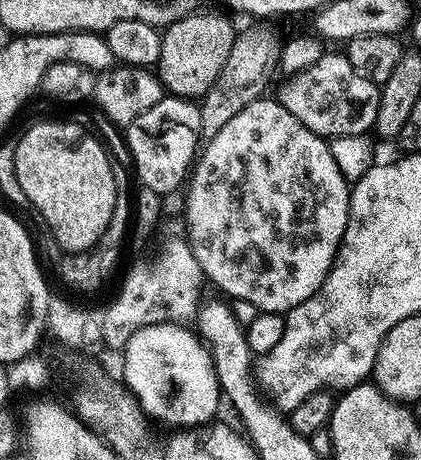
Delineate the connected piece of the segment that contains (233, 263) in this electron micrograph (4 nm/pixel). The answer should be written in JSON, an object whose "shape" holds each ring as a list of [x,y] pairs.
{"shape":[[[258,99],[247,107],[243,107],[243,111],[239,111],[239,115],[235,115],[235,119],[227,122],[223,131],[219,131],[204,142],[203,148],[196,158],[191,180],[187,185],[189,198],[185,201],[185,221],[189,224],[187,242],[193,249],[199,267],[209,281],[213,280],[226,293],[226,295],[224,294],[226,298],[234,297],[237,301],[246,301],[247,304],[254,305],[254,310],[262,313],[285,315],[296,305],[303,303],[311,295],[315,295],[315,291],[319,291],[319,287],[327,279],[329,269],[337,257],[337,249],[341,246],[341,240],[347,228],[351,185],[339,171],[337,161],[329,150],[330,142],[326,138],[315,135],[307,127],[303,127],[303,123],[299,123],[299,119],[295,119],[295,115],[291,115],[291,111],[287,111],[287,107],[283,107],[280,101],[265,100]]]}

